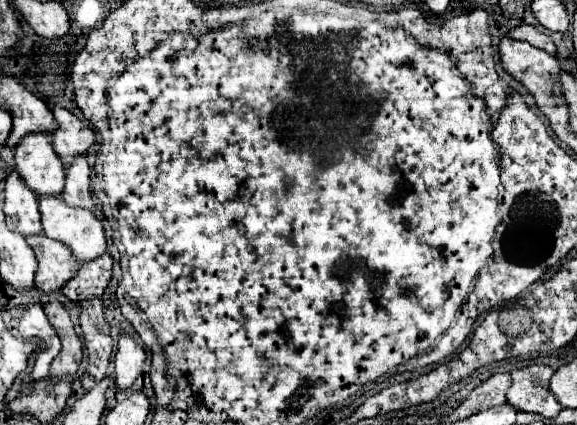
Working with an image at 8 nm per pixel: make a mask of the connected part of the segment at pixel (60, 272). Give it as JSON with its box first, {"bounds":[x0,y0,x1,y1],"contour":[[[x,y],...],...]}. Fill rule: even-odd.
{"bounds":[26,234,78,296],"contour":[[[44,234],[26,236],[26,242],[32,246],[38,258],[36,288],[42,294],[50,296],[62,290],[62,286],[76,276],[78,264],[70,260],[70,250],[66,250],[64,244],[58,244],[56,240],[50,240]]]}

